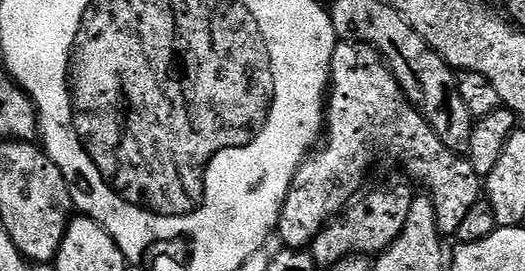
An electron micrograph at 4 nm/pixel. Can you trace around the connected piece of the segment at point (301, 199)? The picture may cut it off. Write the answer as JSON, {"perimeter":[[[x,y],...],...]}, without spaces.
{"perimeter":[[[338,41],[333,48],[331,80],[325,103],[325,137],[317,152],[312,153],[299,167],[285,196],[285,204],[281,208],[277,227],[277,238],[283,241],[282,245],[289,250],[307,250],[316,236],[327,227],[327,223],[339,217],[356,201],[357,195],[364,189],[363,181],[366,180],[367,173],[370,172],[378,154],[391,162],[399,162],[403,158],[403,166],[407,169],[408,176],[431,186],[427,188],[435,204],[440,235],[458,235],[461,220],[465,220],[469,208],[473,208],[473,204],[481,200],[480,174],[473,172],[473,164],[462,153],[441,144],[437,132],[433,132],[425,116],[415,109],[412,102],[407,99],[407,95],[403,93],[399,81],[387,67],[377,47],[365,45],[364,42]]]}

